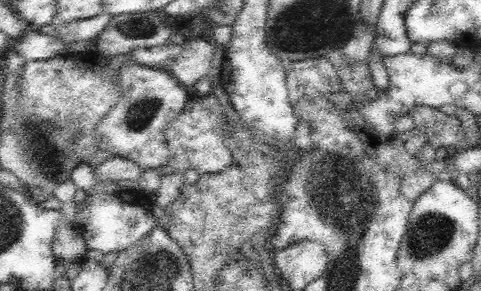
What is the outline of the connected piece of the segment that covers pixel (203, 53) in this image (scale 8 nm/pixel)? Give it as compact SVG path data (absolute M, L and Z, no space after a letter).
M194 39L183 45L176 61L168 71L182 85L196 85L198 79L208 77L215 53L215 44L209 39Z

